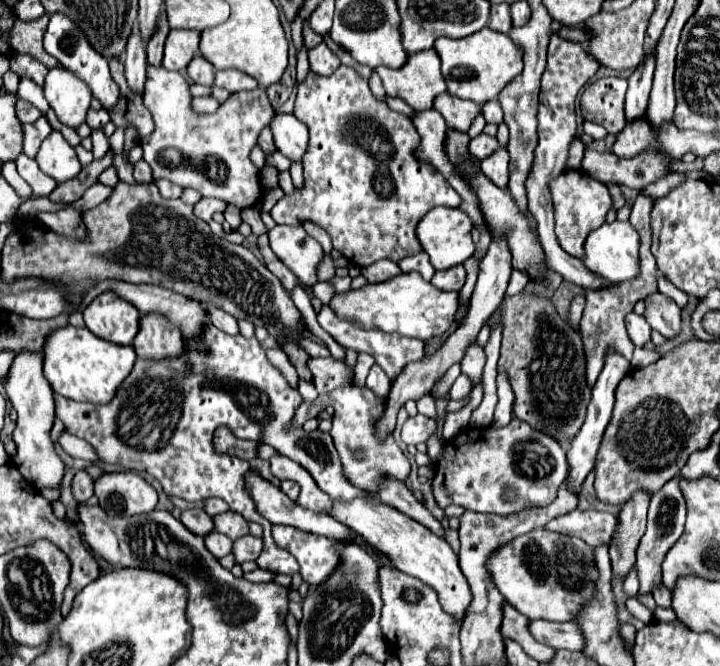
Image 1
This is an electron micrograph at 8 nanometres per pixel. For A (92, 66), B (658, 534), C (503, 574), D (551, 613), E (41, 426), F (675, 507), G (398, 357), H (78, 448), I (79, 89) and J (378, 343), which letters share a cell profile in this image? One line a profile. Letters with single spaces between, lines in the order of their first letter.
A
B F
C D
E
G J
H
I

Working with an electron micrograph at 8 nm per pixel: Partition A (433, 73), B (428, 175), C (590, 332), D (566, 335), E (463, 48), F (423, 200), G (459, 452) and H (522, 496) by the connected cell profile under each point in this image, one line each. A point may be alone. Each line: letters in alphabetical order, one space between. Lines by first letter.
A
B F
C
D
E
G H

